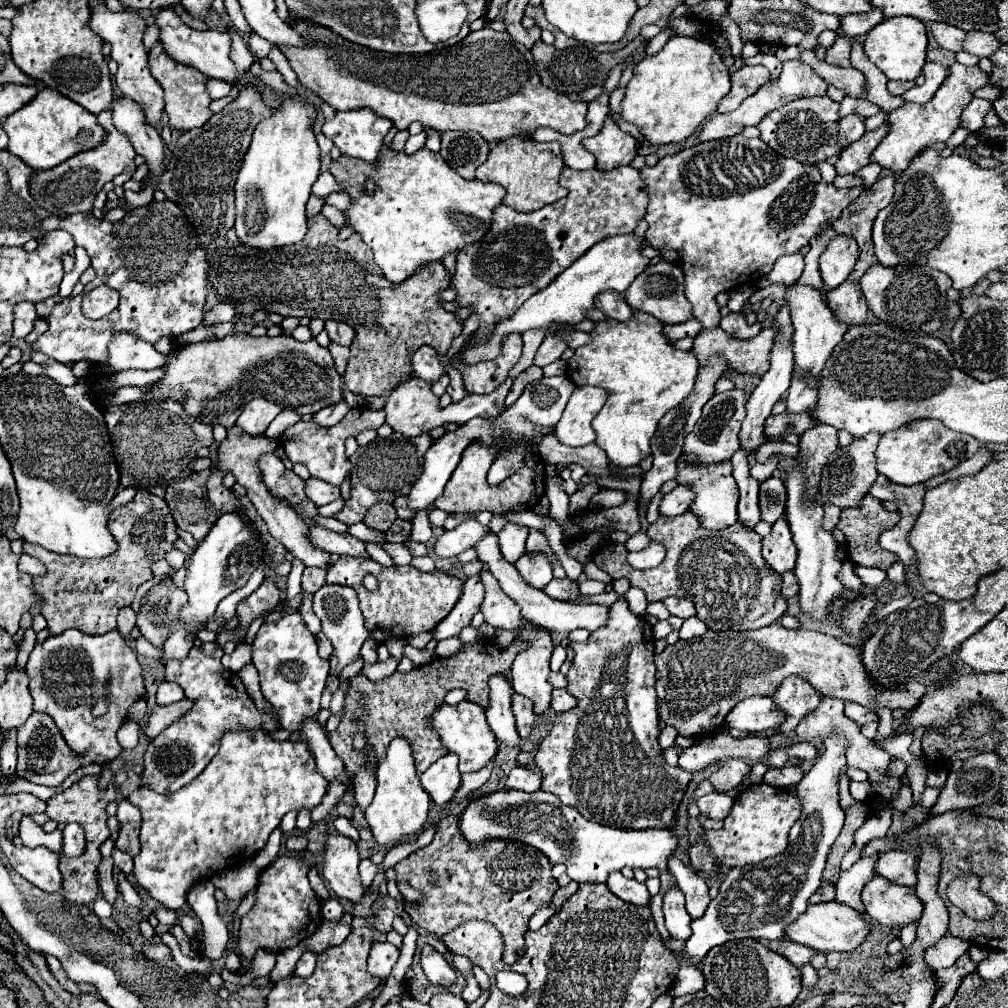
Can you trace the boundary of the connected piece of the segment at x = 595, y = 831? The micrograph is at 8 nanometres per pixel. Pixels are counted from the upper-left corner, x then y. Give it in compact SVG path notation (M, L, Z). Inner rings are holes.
M500 790L490 796L482 796L478 800L472 800L468 808L460 814L460 830L464 832L468 842L482 842L486 838L510 838L520 840L524 844L530 844L544 852L550 860L550 864L564 862L566 874L574 882L606 882L608 874L614 870L628 868L652 868L661 870L661 884L664 891L651 897L651 913L655 926L660 933L665 945L674 953L683 951L685 941L672 940L664 924L662 912L662 896L668 888L677 886L676 879L668 870L668 858L676 854L678 848L678 836L672 830L644 830L644 832L632 832L632 830L620 830L620 828L608 828L600 826L592 820L586 820L580 816L580 812L572 806L560 804L560 800L548 792L512 792L512 790Z

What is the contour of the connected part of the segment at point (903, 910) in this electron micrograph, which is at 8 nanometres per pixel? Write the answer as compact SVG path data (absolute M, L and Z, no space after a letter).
M876 876L866 884L862 902L866 914L886 928L902 928L918 922L924 910L924 904L912 886L894 884L882 876Z

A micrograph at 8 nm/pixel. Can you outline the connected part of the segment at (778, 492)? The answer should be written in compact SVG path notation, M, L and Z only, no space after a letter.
M772 476L764 484L760 484L760 512L762 520L774 524L778 518L784 516L786 508L786 488L782 478Z

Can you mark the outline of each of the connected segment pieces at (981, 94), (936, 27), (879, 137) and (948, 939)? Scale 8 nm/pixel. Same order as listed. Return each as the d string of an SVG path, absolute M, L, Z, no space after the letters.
M989 83L984 88L976 90L974 96L993 102L996 98L998 98L998 94L1000 94L1000 92L1001 90L998 87Z
M930 22L930 32L942 48L952 50L952 52L962 50L962 42L964 42L964 36L966 36L964 30L950 26L950 24L944 24L944 22Z
M884 122L880 128L876 128L872 132L864 132L864 136L856 144L842 150L838 156L838 162L834 162L838 174L846 176L846 174L854 174L860 168L864 168L870 162L874 148L884 140L888 130L890 130L890 126Z
M946 934L936 946L932 946L932 950L926 952L926 962L934 970L948 968L954 964L954 960L958 960L962 954L966 954L968 948L970 948L968 940Z

